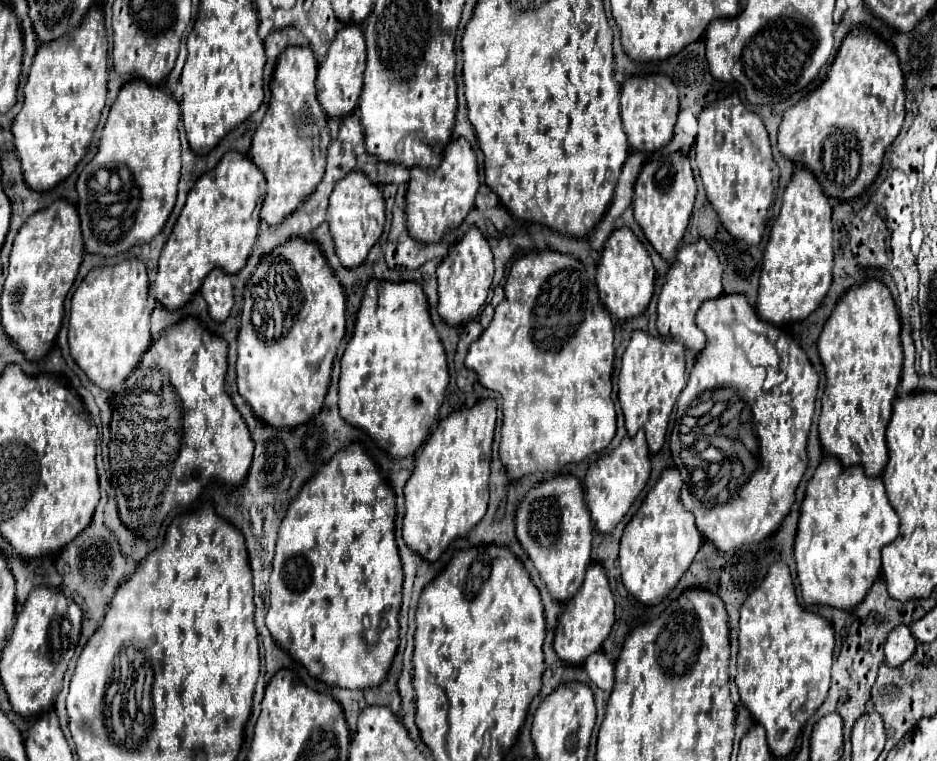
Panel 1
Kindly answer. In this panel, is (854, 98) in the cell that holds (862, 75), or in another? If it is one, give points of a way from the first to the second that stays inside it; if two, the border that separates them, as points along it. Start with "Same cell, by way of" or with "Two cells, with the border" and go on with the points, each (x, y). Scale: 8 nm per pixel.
Same cell, by way of (847, 94)

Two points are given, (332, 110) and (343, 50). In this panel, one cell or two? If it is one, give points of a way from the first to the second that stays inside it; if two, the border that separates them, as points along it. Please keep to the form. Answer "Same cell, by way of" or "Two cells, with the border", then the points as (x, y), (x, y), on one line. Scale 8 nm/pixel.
Same cell, by way of (330, 77)

